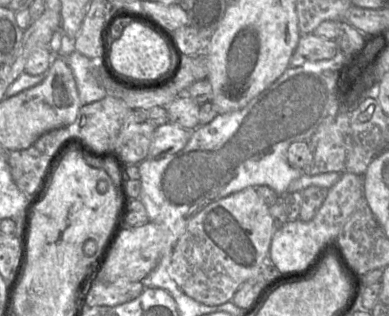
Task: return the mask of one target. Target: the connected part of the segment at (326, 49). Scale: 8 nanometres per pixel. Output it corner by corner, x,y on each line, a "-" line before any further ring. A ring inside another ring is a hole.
314,33
301,35
290,59
290,67
299,67
306,62
332,59
337,54
336,41
316,36

